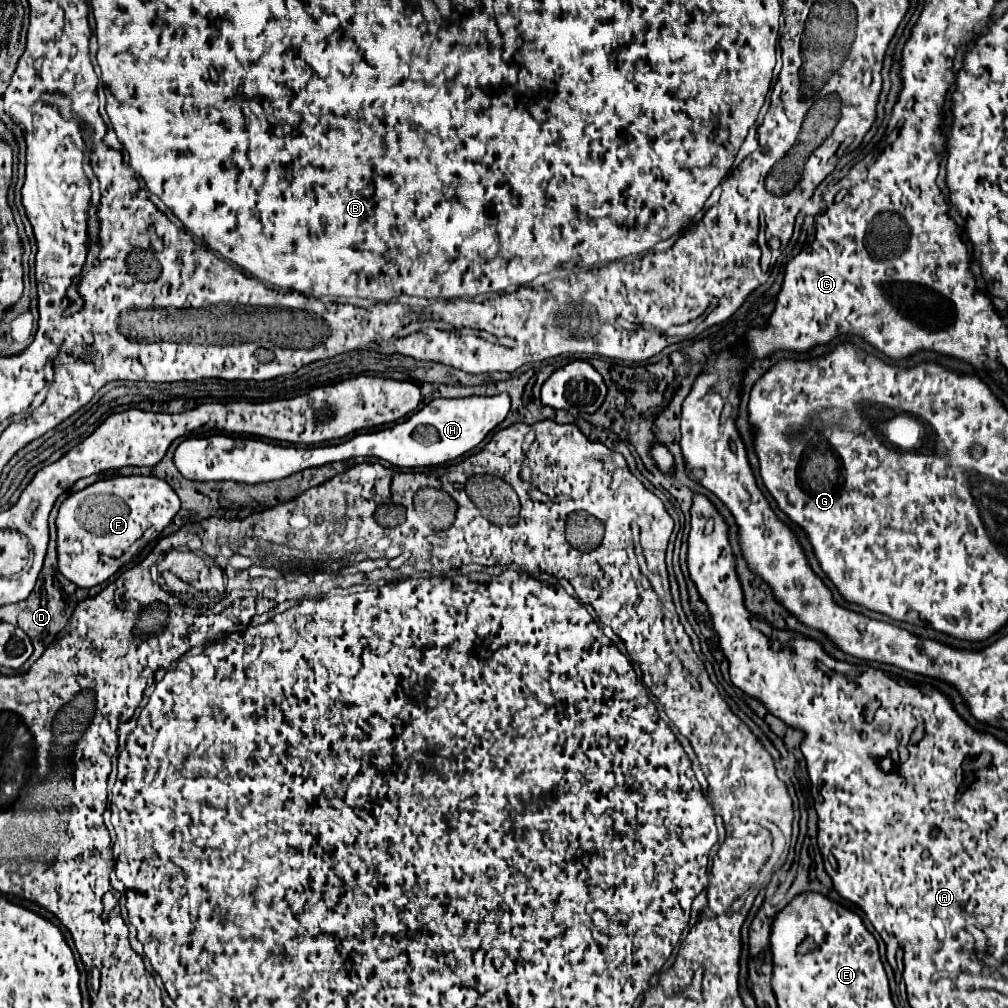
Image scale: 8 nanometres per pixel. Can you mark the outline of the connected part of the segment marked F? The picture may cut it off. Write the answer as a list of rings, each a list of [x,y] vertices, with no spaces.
[[[130,475],[106,478],[70,494],[56,516],[58,570],[78,588],[102,584],[122,568],[124,552],[148,528],[160,534],[176,516],[180,500],[168,482],[156,476]]]

